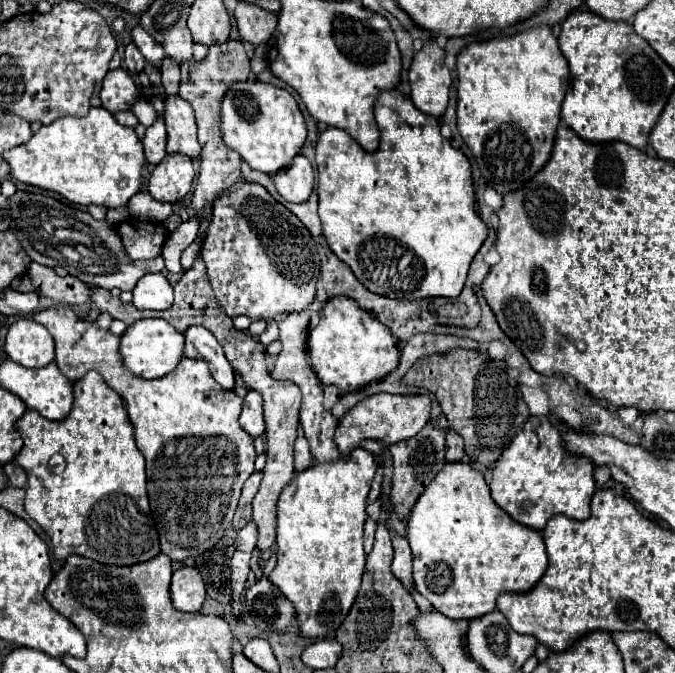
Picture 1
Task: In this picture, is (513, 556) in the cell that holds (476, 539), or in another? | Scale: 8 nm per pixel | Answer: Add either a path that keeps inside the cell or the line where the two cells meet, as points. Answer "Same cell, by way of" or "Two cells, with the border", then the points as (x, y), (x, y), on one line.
Same cell, by way of (495, 543)

